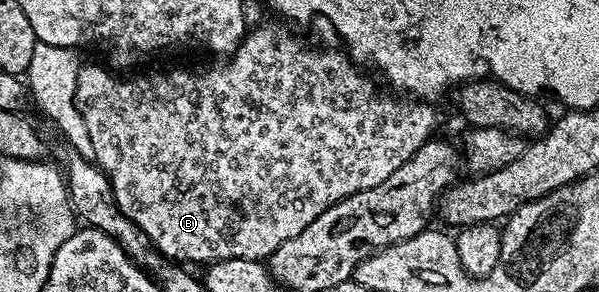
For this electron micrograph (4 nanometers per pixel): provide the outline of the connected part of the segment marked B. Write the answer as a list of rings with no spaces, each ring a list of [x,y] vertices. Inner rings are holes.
[[[266,22],[263,26],[258,26],[249,31],[246,37],[242,39],[241,44],[236,48],[234,54],[229,55],[225,59],[223,66],[210,66],[207,70],[170,70],[167,74],[142,74],[139,78],[126,78],[121,82],[114,73],[111,72],[105,65],[102,66],[86,66],[83,65],[78,71],[78,79],[76,80],[75,104],[78,106],[79,112],[84,118],[85,127],[92,140],[92,148],[95,149],[93,161],[102,167],[102,171],[110,178],[110,188],[114,196],[114,202],[118,205],[118,211],[128,220],[132,220],[137,226],[149,236],[150,241],[154,243],[154,247],[168,259],[171,259],[179,264],[191,264],[190,262],[202,262],[201,264],[209,264],[217,262],[220,258],[243,258],[244,260],[266,260],[269,259],[272,252],[276,252],[276,248],[280,248],[280,244],[284,244],[284,240],[288,240],[292,236],[300,236],[300,232],[304,232],[304,228],[308,228],[308,224],[312,224],[312,220],[316,220],[316,216],[320,216],[320,212],[324,212],[328,208],[332,208],[332,204],[336,204],[340,200],[344,200],[348,196],[352,196],[356,192],[364,192],[368,188],[376,188],[376,184],[384,184],[384,180],[388,180],[388,176],[392,176],[392,172],[396,172],[396,168],[400,168],[400,164],[404,164],[412,155],[417,152],[424,143],[431,141],[435,137],[434,125],[437,124],[438,118],[434,115],[434,110],[429,101],[426,100],[403,100],[401,97],[390,94],[377,94],[374,91],[374,82],[370,78],[365,78],[363,71],[359,69],[353,58],[345,49],[342,50],[313,50],[310,46],[298,46],[298,38],[294,34],[289,34],[282,26],[277,26],[274,22]]]

